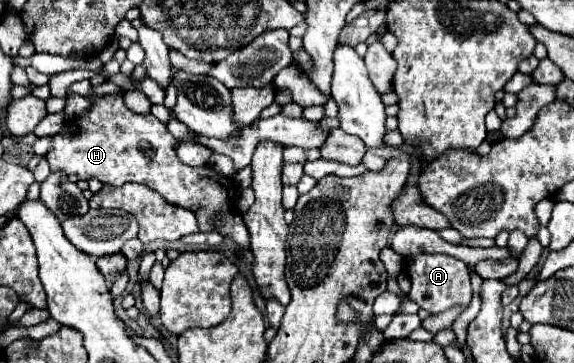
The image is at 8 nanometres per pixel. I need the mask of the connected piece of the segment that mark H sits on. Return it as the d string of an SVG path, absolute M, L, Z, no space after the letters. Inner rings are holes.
M90 80L73 82L69 94L93 96L95 106L89 112L69 124L53 136L53 144L47 152L47 162L51 172L77 174L83 180L97 178L99 182L111 186L123 186L127 182L139 182L159 192L167 202L179 204L197 216L201 232L219 232L223 238L235 242L241 250L249 248L249 232L243 224L241 212L235 208L235 182L233 178L223 178L209 166L191 168L183 164L175 152L175 138L165 128L161 120L153 114L131 112L122 94L95 96L91 94ZM133 174L133 176L127 176Z

